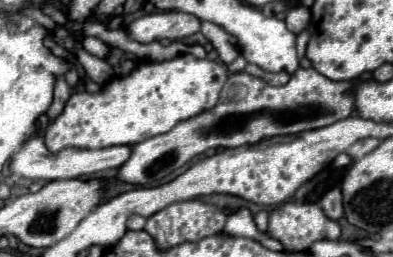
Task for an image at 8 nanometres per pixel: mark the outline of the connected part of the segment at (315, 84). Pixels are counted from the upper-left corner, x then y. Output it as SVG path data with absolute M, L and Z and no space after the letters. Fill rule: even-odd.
M228 69L228 79L224 87L220 89L218 95L218 105L214 109L206 109L206 113L198 113L198 117L190 117L190 121L180 121L170 133L150 137L132 149L132 157L122 165L118 177L128 183L136 185L152 185L162 171L176 171L182 165L186 165L194 155L204 153L206 149L216 149L216 147L242 147L242 145L252 145L258 143L264 137L274 137L274 135L288 135L288 133L300 133L308 129L318 129L332 125L340 119L350 117L354 109L354 97L356 97L356 83L354 81L330 81L322 77L316 69L298 69L292 79L286 85L272 87L266 85L262 79L248 75L245 71L230 74Z

